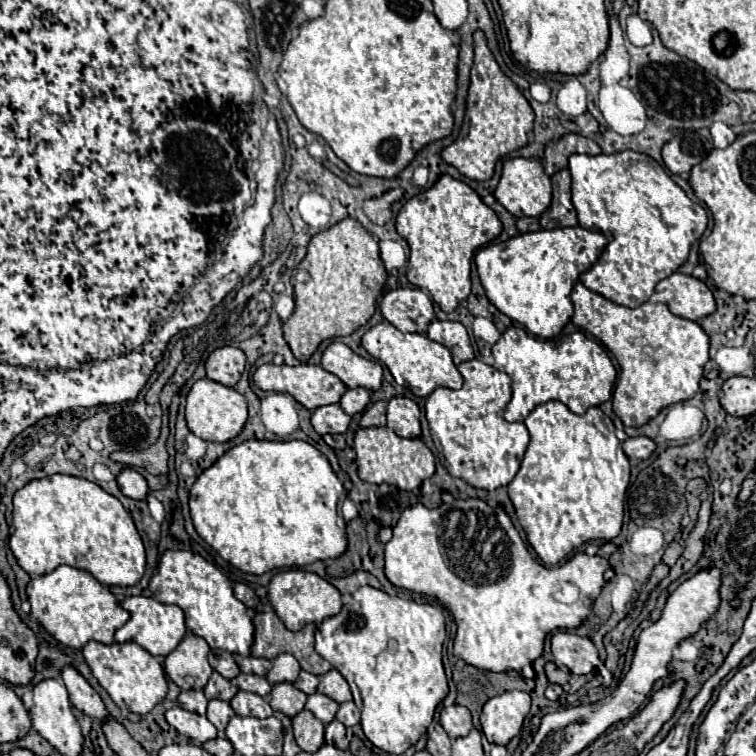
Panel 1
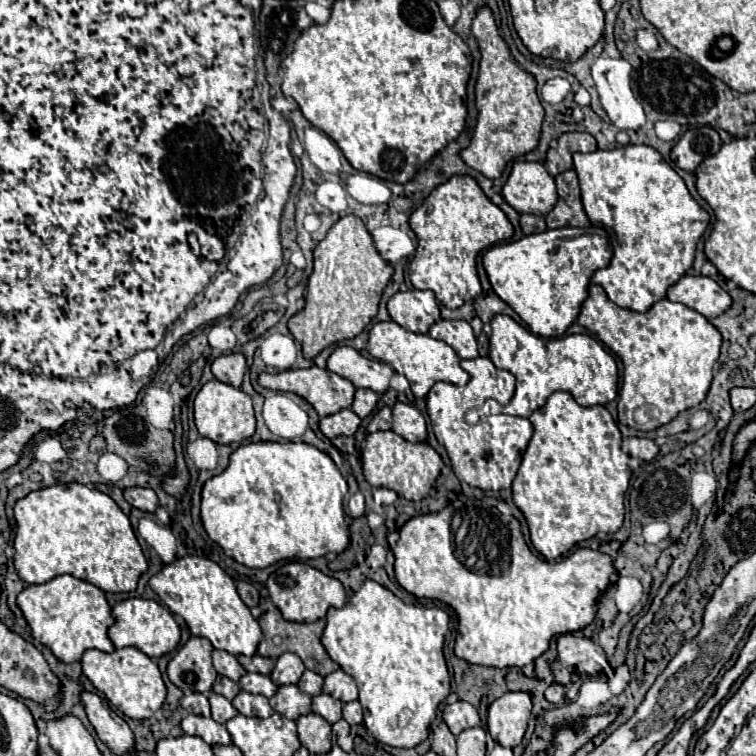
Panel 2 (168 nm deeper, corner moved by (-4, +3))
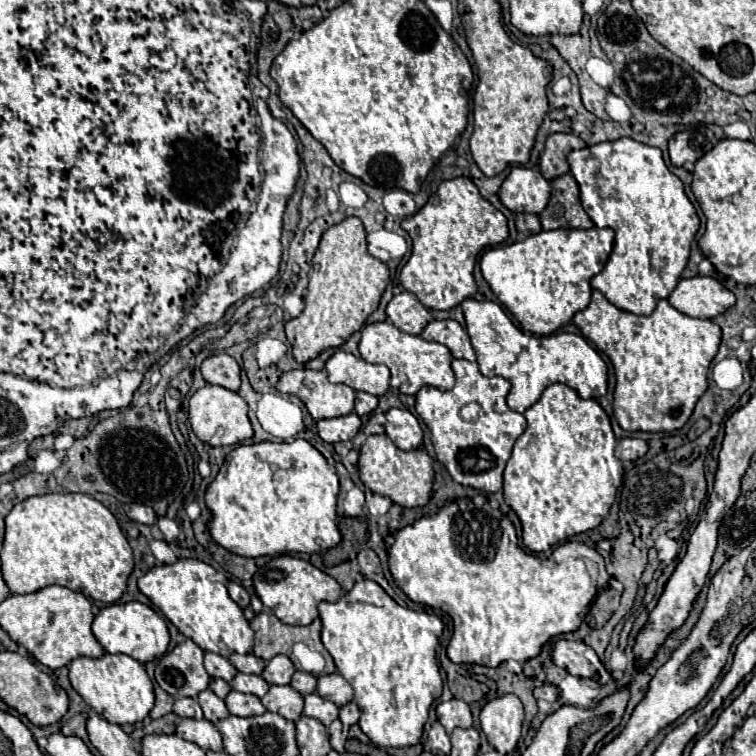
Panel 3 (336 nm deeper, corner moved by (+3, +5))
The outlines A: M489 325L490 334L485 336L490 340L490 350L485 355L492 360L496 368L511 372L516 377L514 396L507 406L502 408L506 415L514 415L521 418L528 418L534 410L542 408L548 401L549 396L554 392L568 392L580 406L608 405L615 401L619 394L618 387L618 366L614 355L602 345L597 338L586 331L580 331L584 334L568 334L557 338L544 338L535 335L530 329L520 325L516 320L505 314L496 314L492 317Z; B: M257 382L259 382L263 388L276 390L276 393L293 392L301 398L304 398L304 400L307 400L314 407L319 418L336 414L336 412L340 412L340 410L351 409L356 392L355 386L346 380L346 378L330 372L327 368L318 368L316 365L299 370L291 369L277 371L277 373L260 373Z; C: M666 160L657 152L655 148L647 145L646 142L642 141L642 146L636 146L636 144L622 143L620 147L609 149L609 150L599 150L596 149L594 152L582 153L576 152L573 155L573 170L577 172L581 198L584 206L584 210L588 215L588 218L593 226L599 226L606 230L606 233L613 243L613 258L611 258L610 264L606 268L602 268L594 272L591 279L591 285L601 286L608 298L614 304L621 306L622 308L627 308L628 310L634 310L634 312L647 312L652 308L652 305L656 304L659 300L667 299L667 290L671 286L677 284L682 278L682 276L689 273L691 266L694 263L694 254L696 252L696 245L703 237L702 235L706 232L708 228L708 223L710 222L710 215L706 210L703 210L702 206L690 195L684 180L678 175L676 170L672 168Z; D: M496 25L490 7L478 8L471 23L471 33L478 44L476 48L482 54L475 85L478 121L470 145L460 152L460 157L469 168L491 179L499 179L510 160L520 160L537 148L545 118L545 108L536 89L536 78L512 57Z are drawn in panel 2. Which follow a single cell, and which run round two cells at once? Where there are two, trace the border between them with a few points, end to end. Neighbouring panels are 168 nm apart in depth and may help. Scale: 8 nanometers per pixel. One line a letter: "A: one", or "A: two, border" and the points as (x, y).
A: one
B: one
C: one
D: one

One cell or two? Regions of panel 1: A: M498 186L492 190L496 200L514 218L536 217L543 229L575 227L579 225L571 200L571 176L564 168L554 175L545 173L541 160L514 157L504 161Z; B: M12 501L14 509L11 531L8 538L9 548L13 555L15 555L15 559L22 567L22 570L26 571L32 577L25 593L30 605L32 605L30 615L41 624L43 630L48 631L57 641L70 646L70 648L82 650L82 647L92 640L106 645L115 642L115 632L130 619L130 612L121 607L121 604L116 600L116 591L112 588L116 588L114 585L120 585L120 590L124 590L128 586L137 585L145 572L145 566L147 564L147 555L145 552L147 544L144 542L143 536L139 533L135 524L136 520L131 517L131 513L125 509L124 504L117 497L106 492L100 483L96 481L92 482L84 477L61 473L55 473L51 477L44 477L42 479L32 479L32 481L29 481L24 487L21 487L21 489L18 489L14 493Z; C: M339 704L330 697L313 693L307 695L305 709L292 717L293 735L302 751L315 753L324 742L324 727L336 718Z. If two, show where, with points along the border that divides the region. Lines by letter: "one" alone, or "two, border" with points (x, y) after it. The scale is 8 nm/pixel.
A: two, border (551, 176), (550, 202), (539, 218)
B: two, border (32, 577), (50, 572), (59, 564), (65, 563), (84, 568), (111, 588)
C: two, border (305, 709), (307, 708), (324, 726)

